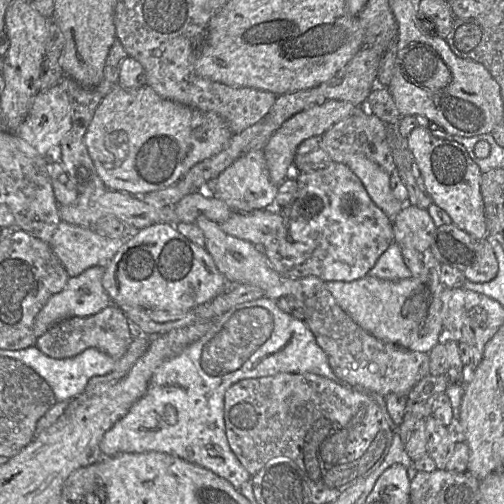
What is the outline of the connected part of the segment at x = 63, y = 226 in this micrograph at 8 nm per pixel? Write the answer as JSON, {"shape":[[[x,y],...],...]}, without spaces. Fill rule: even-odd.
{"shape":[[[61,221],[49,242],[51,248],[70,277],[75,277],[96,265],[107,265],[117,251],[140,230],[133,226],[126,226],[123,235],[118,238],[108,238],[100,235],[93,228]]]}

